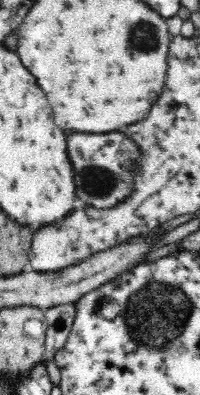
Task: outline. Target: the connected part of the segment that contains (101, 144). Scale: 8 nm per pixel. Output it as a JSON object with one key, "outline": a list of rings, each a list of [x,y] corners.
{"outline":[[[74,133],[68,135],[68,159],[72,161],[76,197],[85,205],[104,209],[120,203],[132,191],[135,165],[140,159],[140,150],[134,141],[122,133]]]}

